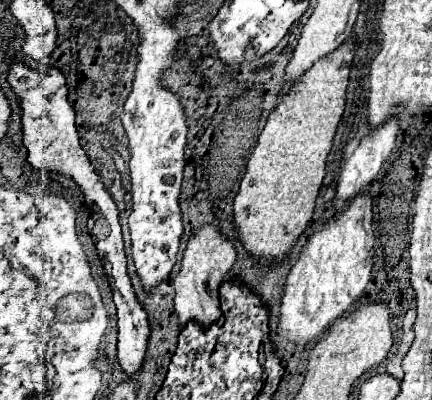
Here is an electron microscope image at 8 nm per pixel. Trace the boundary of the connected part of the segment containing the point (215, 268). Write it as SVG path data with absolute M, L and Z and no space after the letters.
M204 225L190 241L182 257L182 267L174 277L174 309L178 321L194 321L202 327L210 327L220 317L218 289L224 283L230 267L236 261L236 251L230 241L214 225Z

